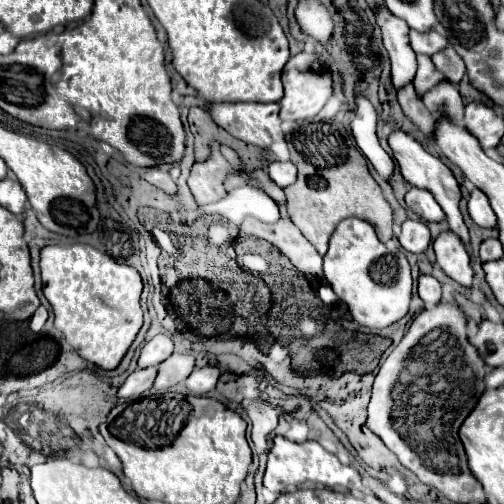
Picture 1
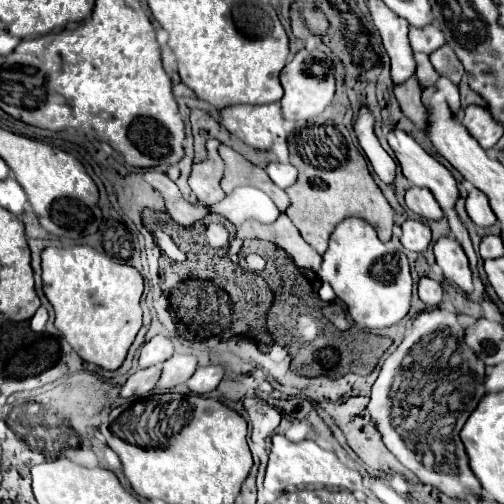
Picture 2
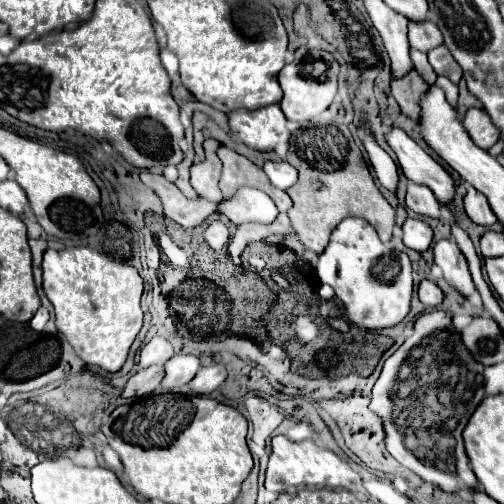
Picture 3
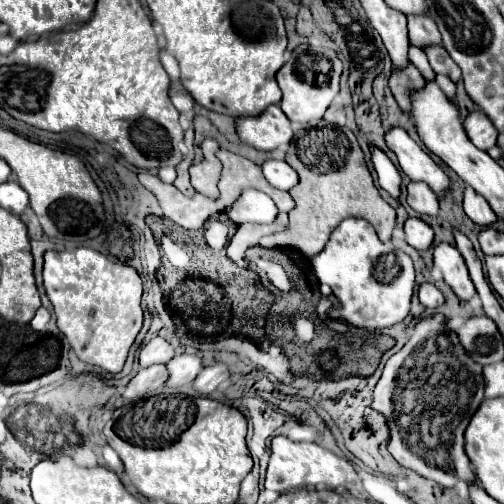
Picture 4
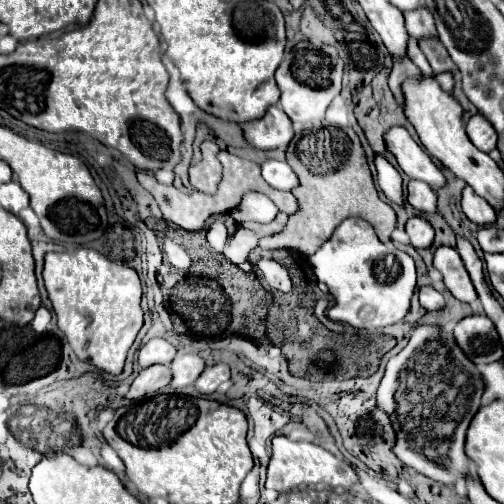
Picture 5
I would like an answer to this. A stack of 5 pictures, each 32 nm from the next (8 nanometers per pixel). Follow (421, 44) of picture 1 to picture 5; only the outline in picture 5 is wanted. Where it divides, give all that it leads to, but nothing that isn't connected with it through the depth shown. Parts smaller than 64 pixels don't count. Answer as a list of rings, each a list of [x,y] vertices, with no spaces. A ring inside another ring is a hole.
[[[420,6],[412,12],[404,12],[404,20],[406,20],[408,34],[414,36],[416,40],[420,40],[422,36],[436,36],[434,18],[426,6]]]

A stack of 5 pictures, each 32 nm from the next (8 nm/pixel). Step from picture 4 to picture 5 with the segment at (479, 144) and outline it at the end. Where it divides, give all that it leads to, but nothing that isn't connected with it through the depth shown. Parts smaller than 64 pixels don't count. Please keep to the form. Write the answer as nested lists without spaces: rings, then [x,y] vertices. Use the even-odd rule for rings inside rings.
[[[480,114],[472,116],[466,122],[466,134],[472,140],[472,144],[482,150],[482,152],[492,152],[496,148],[496,130],[492,128],[492,124],[488,124],[488,120]]]

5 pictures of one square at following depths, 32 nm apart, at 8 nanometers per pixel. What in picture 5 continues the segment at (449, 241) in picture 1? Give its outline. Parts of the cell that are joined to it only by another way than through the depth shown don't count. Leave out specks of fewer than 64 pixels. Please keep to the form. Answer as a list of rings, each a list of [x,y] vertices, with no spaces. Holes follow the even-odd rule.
[[[442,246],[434,252],[434,268],[440,270],[446,288],[452,292],[454,298],[458,298],[460,302],[474,302],[478,298],[472,280],[464,268],[462,258],[458,256],[458,252],[454,248]]]

